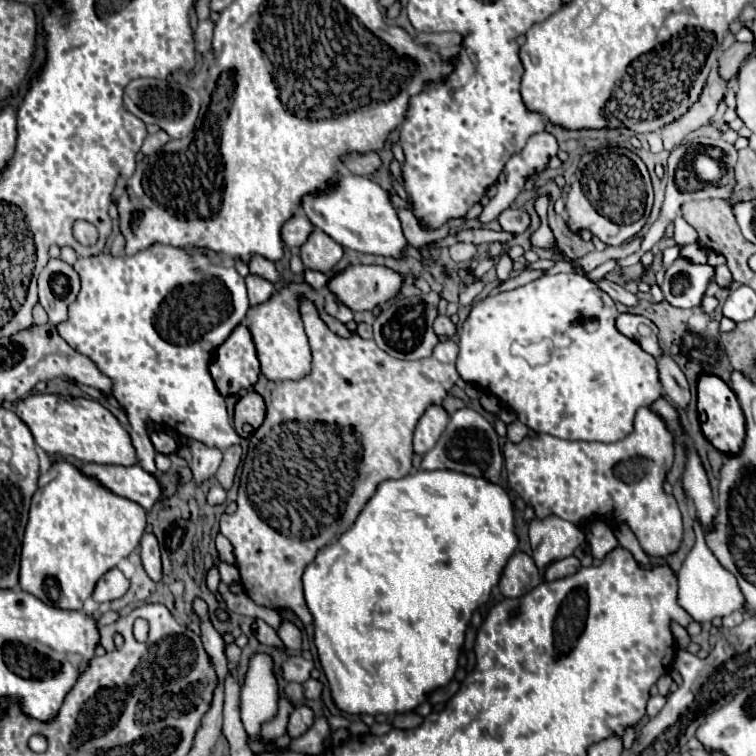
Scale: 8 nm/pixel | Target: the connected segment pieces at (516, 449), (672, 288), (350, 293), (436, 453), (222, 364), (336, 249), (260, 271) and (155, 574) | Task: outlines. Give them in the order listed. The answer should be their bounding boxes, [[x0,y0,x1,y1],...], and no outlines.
[[505,407,683,557],[661,257,715,309],[329,265,405,311],[421,407,503,483],[211,325,259,395],[301,229,343,273],[249,255,279,283],[141,533,161,583]]

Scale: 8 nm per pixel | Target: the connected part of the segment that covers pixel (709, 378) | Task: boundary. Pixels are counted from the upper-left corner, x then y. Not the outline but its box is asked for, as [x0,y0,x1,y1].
[697,375,745,455]

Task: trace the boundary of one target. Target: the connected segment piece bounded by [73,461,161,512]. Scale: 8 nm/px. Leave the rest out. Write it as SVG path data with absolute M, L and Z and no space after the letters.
M79 461L73 463L85 475L95 477L101 485L105 485L113 493L137 501L147 512L161 497L161 485L157 477L147 473L139 465L123 467L123 465L95 465L95 463L79 463Z

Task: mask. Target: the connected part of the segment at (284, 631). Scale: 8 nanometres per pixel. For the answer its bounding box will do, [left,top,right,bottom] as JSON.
[277,621,301,651]

